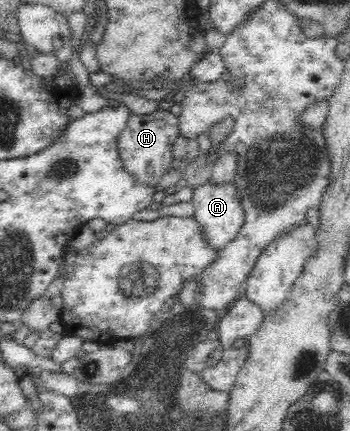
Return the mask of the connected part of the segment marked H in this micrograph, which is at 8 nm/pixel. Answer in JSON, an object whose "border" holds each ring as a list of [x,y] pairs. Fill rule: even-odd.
{"border":[[[156,109],[152,114],[128,115],[126,126],[118,138],[118,152],[124,169],[137,181],[148,186],[158,186],[160,179],[172,168],[172,146],[179,136],[179,120],[170,111]]]}

